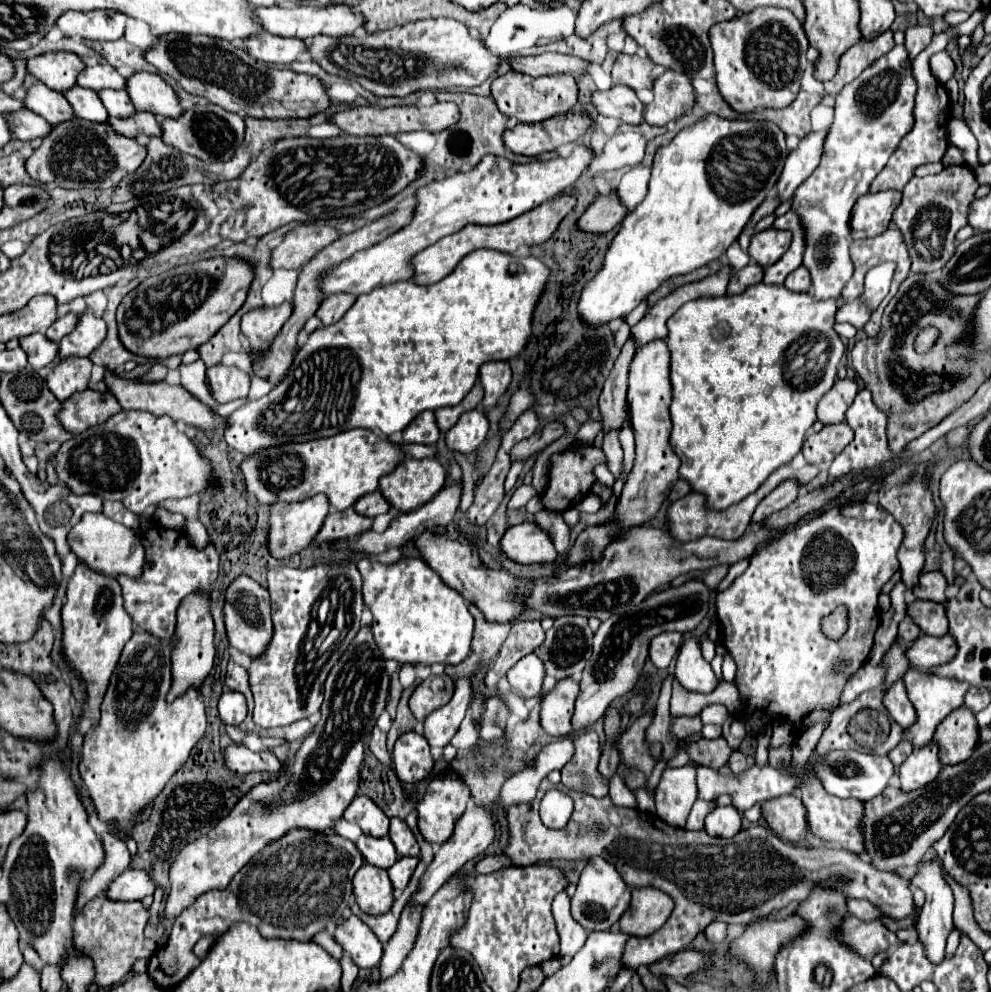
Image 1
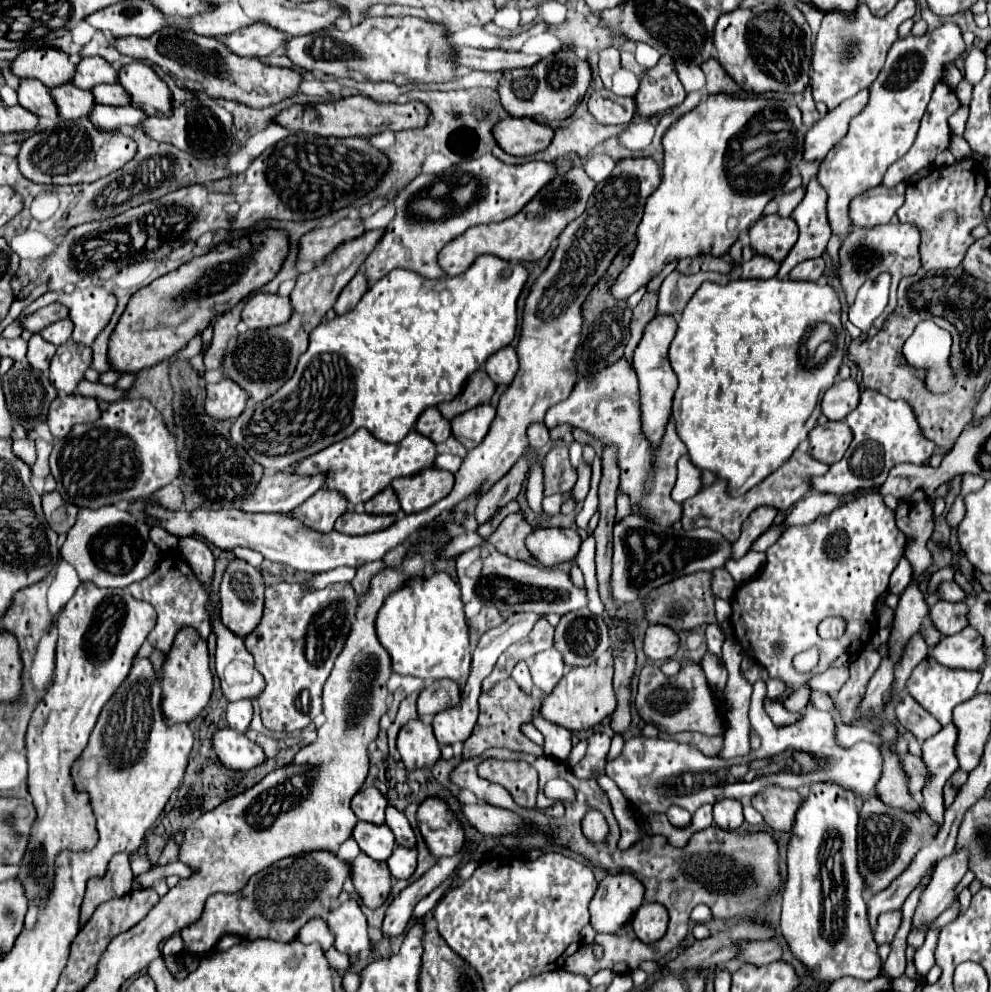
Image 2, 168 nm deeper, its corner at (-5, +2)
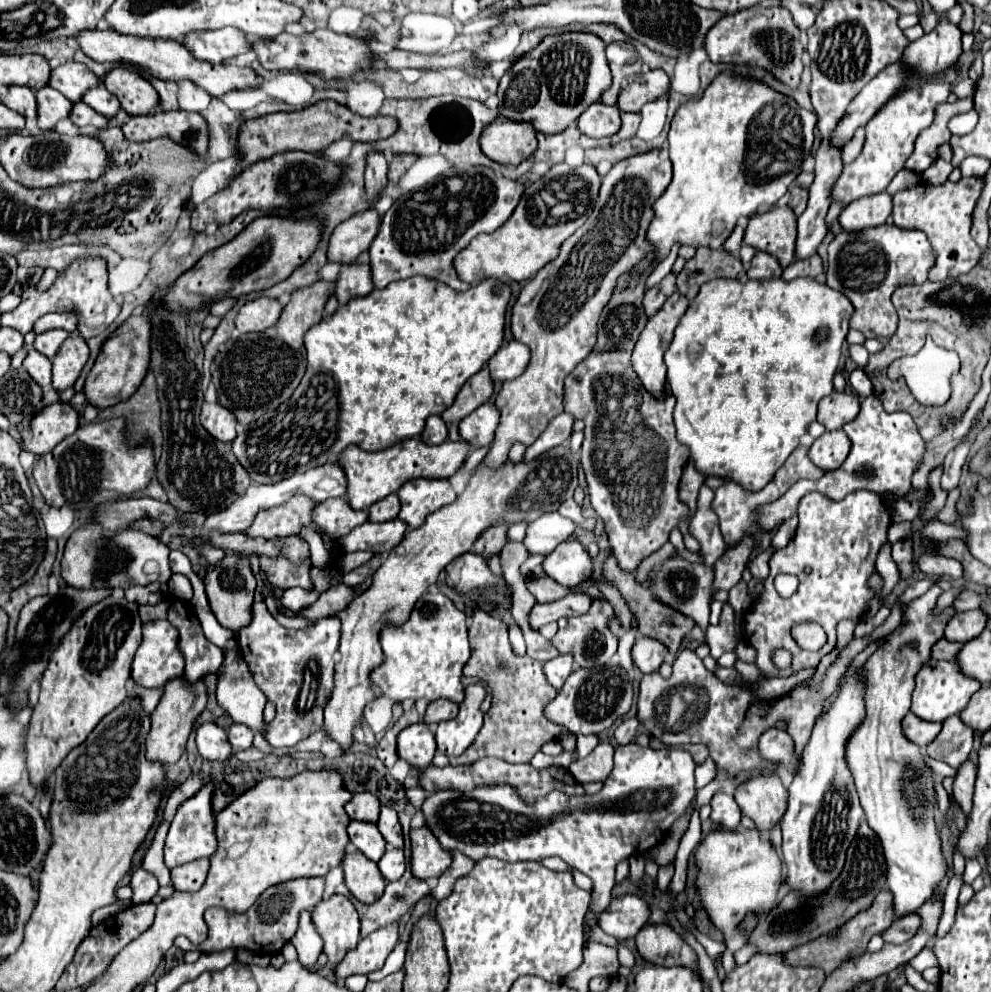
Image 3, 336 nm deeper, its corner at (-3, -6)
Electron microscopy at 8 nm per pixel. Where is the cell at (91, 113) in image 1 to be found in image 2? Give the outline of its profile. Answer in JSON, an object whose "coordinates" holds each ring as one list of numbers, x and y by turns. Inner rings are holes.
{"coordinates":[[62,84,50,90,50,96,58,108,58,116,62,120,76,120,88,116,88,110,94,106,94,98,90,92,80,90,72,84]]}

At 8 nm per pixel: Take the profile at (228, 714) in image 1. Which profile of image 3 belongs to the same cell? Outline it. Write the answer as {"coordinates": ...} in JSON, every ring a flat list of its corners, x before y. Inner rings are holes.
{"coordinates":[[234,722,228,730,228,740,236,750,244,750,252,746,252,738,254,738,254,730,242,726,240,722]]}

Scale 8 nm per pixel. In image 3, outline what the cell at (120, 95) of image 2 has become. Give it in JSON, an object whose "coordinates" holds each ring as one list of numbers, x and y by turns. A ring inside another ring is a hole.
{"coordinates":[[96,86,96,88,88,90,88,92,82,96,82,100,84,100,90,108,94,108,96,112,100,112,100,114,106,116,106,118,116,116,118,110,120,110,118,98,114,98,114,94,110,94,104,86]]}

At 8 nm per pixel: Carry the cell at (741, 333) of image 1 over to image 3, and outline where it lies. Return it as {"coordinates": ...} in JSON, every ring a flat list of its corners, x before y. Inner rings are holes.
{"coordinates":[[718,278,714,282,706,282,700,288,698,296,692,300,692,304,684,312,680,324,676,326,674,340,672,340,670,348,664,354,664,364,668,366,668,384,670,384,670,390,672,390,674,398,676,398,676,408,674,408,676,438,684,446,690,448,690,456,692,456,694,466,696,466,698,472,702,472,704,476,718,476,722,480,738,482,748,492,762,490,774,478,776,470,786,462,786,458,792,454,792,450,796,450,800,436,804,436,808,432,810,422,816,420,818,402,834,390,832,388,832,378,834,378,836,368,838,368,842,342,844,342,846,334,848,334,848,318,850,316,852,316,850,300,842,292,832,290,830,286,820,284,814,278,796,278,792,282,786,282,782,278,746,280,746,282],[816,334,824,336,824,340,816,342,814,340]]}

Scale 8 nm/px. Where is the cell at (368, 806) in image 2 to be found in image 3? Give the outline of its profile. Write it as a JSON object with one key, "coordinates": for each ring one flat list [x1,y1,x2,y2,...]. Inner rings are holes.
{"coordinates":[[362,792,362,794,354,794,352,800,344,806,348,816,352,820,360,820,360,822,378,822,378,814,380,814,380,800,370,794,370,792]]}

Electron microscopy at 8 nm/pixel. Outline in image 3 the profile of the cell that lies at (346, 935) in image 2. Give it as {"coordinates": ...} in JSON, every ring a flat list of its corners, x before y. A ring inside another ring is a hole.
{"coordinates":[[332,896,320,902,312,912,312,922,324,940,328,962,338,964,360,940,360,922,354,904,346,896]]}

